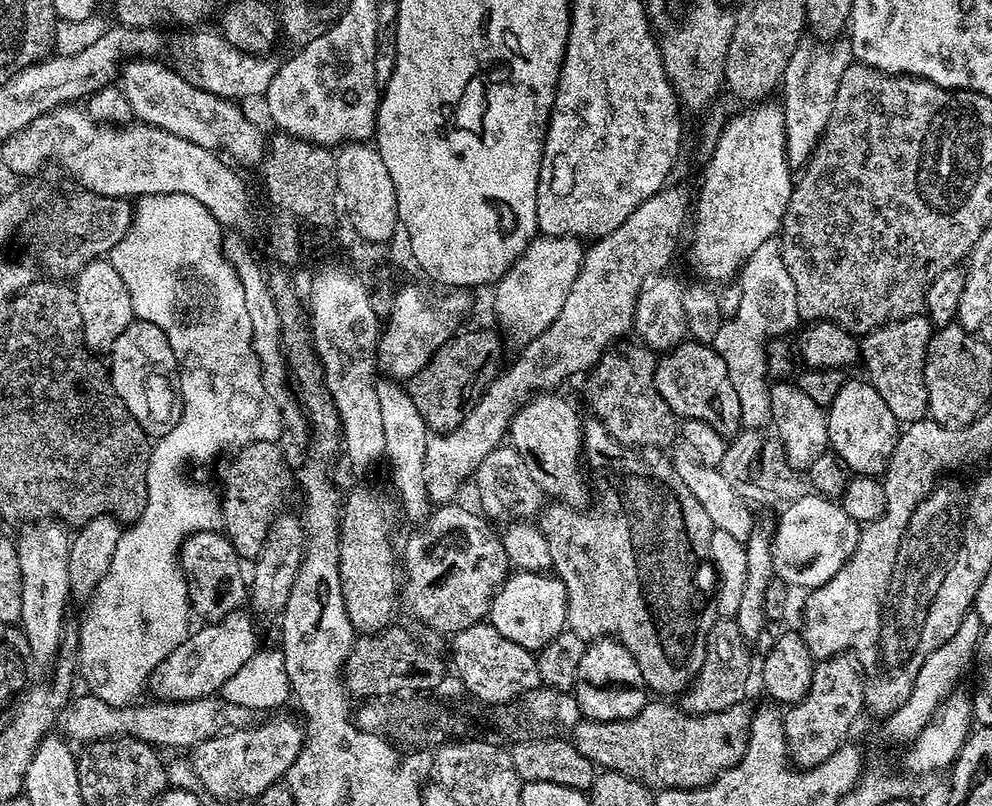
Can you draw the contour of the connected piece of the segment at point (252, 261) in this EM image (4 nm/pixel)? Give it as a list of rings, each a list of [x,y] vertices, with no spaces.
[[[227,233],[221,241],[221,248],[225,258],[230,262],[232,269],[238,274],[245,295],[247,317],[251,324],[251,345],[254,346],[255,356],[259,360],[260,377],[263,389],[279,411],[281,427],[286,436],[290,436],[294,443],[302,444],[310,436],[310,425],[307,413],[301,405],[295,389],[291,386],[292,380],[288,371],[287,360],[284,357],[281,342],[281,323],[278,310],[273,306],[273,296],[269,292],[267,273],[261,268],[251,248],[239,233]]]

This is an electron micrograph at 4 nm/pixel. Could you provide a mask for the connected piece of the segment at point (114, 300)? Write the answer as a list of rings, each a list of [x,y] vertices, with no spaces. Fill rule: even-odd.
[[[97,258],[89,261],[77,272],[72,285],[79,314],[81,339],[85,347],[94,354],[107,353],[134,318],[129,292],[121,275],[114,270],[111,261]]]

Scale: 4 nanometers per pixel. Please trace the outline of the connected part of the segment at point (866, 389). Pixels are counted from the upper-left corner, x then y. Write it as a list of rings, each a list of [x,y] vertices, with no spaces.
[[[849,379],[838,390],[838,398],[828,405],[828,443],[846,469],[862,476],[879,477],[896,447],[898,421],[876,387],[860,380]]]

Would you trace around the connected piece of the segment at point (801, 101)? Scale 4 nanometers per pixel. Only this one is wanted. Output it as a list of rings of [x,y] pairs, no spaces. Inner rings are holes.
[[[804,38],[794,50],[784,71],[784,100],[780,104],[784,115],[784,153],[788,155],[789,168],[801,169],[812,155],[834,110],[834,94],[838,90],[838,82],[842,82],[842,74],[846,74],[853,63],[851,43],[844,38],[836,38],[831,42],[824,38]]]

